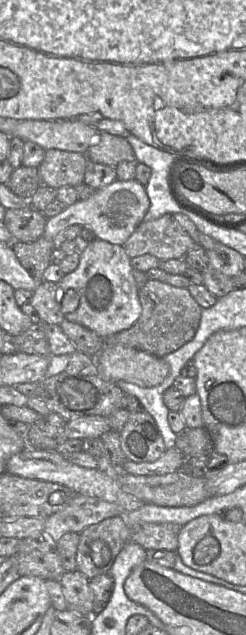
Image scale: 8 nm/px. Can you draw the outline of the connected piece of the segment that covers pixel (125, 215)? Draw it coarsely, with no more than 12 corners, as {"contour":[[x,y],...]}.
{"contour":[[115,180],[47,218],[44,237],[71,225],[123,246],[150,207],[144,185]]}

